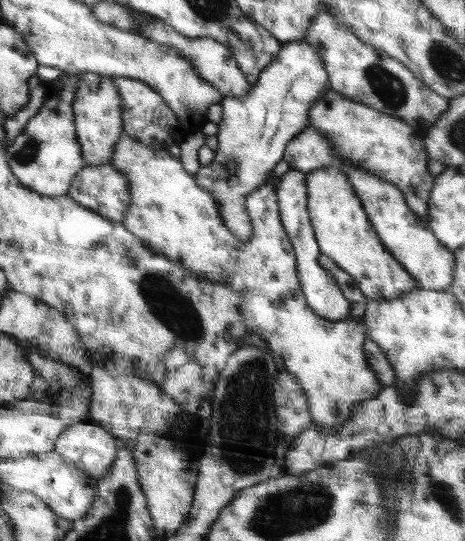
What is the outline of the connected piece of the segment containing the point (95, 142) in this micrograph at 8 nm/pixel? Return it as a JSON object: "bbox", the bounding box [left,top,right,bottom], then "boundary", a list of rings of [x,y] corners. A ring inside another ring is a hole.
{"bbox":[74,72,125,167],"boundary":[[[82,72],[78,79],[77,97],[74,98],[74,124],[77,142],[85,156],[85,165],[95,167],[110,163],[115,147],[125,132],[123,105],[119,88],[113,84],[113,77]]]}

